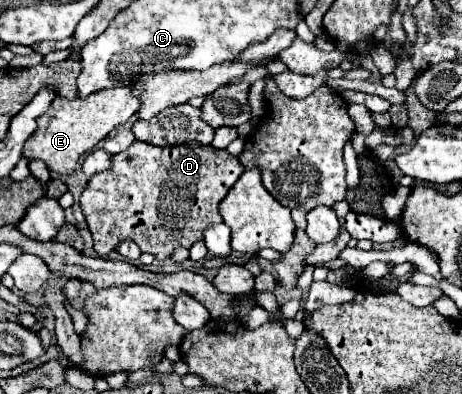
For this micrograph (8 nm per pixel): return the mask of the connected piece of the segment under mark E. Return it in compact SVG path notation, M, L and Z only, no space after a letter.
M135 82L129 86L119 88L107 88L101 92L95 92L87 98L63 98L57 96L51 102L51 108L39 116L37 130L33 132L31 140L27 140L23 148L25 158L41 158L49 170L55 170L59 174L71 174L77 168L79 158L89 152L97 142L101 142L111 130L125 124L137 110L139 110L139 96L135 94Z

